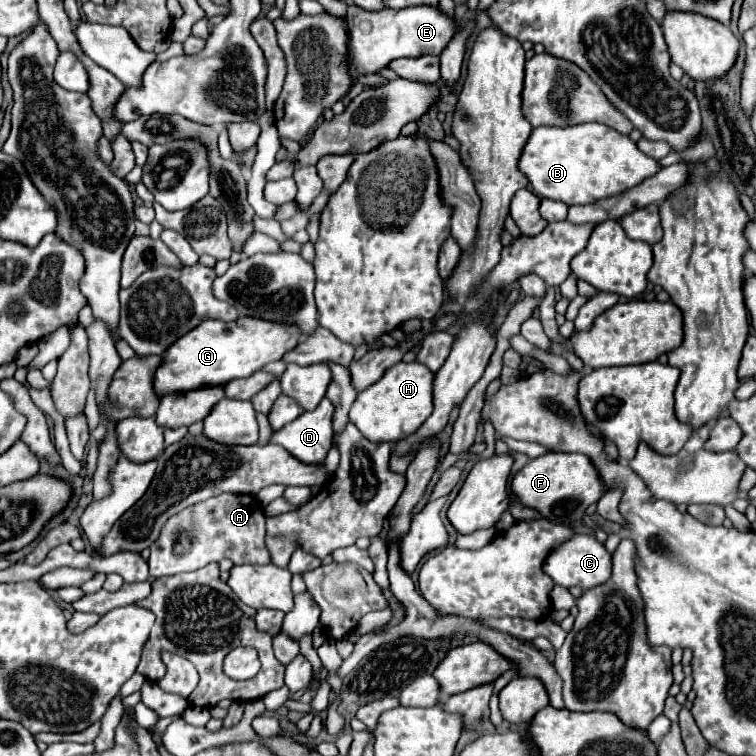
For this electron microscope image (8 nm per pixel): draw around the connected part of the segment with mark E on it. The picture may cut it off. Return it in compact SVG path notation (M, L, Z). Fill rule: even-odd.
M351 5L347 11L349 29L349 73L375 73L387 67L393 59L399 57L421 57L421 55L439 55L445 45L457 33L455 17L449 17L439 9L439 5L417 5L405 9L383 9L383 11L365 11L357 5Z

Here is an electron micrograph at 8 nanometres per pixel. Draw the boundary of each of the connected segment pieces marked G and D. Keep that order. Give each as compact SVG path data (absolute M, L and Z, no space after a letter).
M239 317L229 323L219 319L203 321L167 349L167 355L155 373L155 391L159 395L167 395L205 385L225 385L231 379L249 377L267 363L279 361L287 351L295 349L301 337L301 331L293 325L261 321L255 317Z
M323 399L317 409L305 411L281 431L275 431L271 443L285 447L295 459L307 465L323 463L333 447L331 417L333 405L329 399Z

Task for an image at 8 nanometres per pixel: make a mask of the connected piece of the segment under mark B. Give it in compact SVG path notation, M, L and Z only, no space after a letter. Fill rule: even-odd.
M603 123L535 127L521 151L517 167L531 181L535 195L563 201L565 205L585 205L617 195L661 169L659 163L643 155L627 135Z

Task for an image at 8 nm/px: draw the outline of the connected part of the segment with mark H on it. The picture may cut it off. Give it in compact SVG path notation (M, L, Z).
M413 361L397 363L385 371L383 379L361 391L349 411L349 421L373 443L397 443L413 435L433 411L433 373Z

